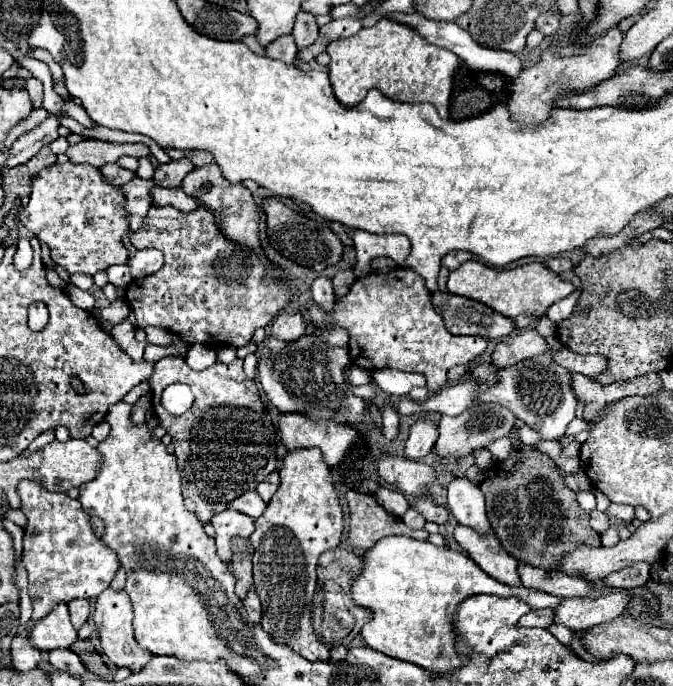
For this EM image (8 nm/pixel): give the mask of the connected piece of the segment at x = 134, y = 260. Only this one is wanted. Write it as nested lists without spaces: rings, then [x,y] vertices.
[[[150,248],[150,250],[138,250],[136,254],[132,254],[126,264],[130,268],[130,276],[136,280],[136,278],[144,278],[144,276],[158,272],[162,268],[164,260],[158,250]]]

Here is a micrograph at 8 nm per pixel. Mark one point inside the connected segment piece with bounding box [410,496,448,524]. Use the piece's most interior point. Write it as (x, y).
(426, 507)

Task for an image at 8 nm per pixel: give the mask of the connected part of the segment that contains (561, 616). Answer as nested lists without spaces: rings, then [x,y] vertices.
[[[614,592],[598,600],[590,600],[588,596],[586,598],[564,598],[562,604],[554,610],[556,624],[564,624],[572,632],[580,632],[594,624],[602,624],[602,622],[608,622],[620,616],[622,604],[626,604],[626,596],[622,596],[622,592]]]

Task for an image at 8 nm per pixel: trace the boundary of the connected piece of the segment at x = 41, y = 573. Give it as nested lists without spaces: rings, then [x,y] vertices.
[[[30,480],[20,482],[18,494],[24,504],[22,512],[28,516],[28,526],[24,528],[22,562],[28,570],[28,592],[34,610],[24,632],[12,640],[12,666],[16,670],[32,670],[42,662],[42,654],[28,642],[30,628],[60,602],[68,604],[76,598],[100,596],[114,580],[120,562],[116,552],[96,536],[90,516],[82,510],[78,500],[70,498],[68,494],[50,492]]]

